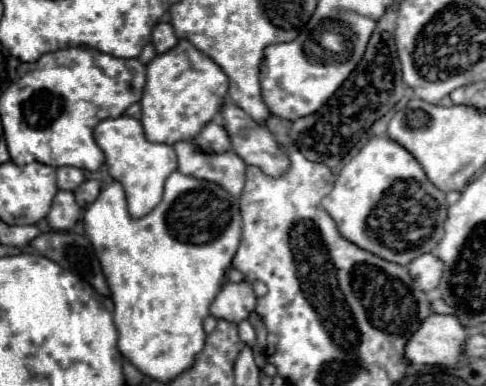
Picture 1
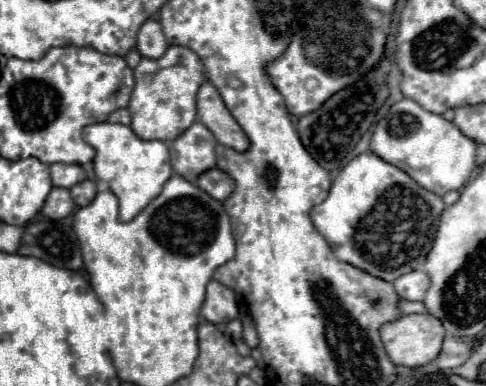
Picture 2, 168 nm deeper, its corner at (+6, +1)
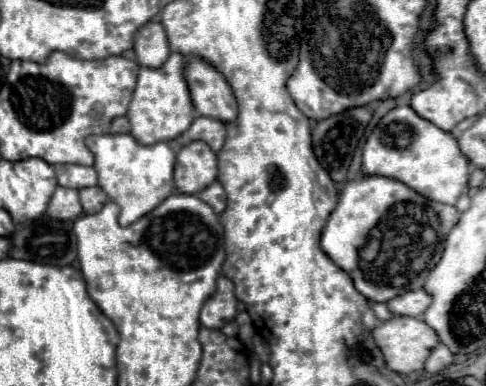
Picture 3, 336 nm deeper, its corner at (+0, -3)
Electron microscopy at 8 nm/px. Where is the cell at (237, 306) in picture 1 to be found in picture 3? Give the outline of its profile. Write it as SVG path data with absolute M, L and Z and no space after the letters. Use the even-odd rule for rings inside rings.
M218 277L218 287L216 293L204 303L200 311L200 323L210 329L222 329L228 321L234 321L238 311L238 299L234 295L234 285L226 277Z

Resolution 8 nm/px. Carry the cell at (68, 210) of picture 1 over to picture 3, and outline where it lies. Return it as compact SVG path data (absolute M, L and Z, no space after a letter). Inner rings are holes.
M58 187L50 199L48 211L46 211L52 219L76 219L82 215L82 205L78 199L78 191L76 189L68 189L68 187Z

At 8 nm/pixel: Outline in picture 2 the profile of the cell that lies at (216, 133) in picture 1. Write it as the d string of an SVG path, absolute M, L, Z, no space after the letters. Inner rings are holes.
M194 123L174 143L170 143L172 169L188 181L196 181L204 171L216 165L216 139L202 125Z

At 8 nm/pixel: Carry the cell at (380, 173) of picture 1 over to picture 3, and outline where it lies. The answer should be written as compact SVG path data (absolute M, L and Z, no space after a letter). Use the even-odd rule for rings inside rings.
M360 175L346 181L336 209L330 213L320 245L350 273L356 289L370 301L390 301L402 291L424 285L444 251L450 229L458 223L458 209L436 203L402 181L382 175Z

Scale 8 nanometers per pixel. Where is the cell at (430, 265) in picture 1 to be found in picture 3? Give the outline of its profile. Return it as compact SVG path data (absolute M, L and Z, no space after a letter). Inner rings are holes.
M420 287L420 289L412 289L412 291L406 291L406 293L390 299L386 305L396 315L422 317L422 313L428 309L430 303L432 303L432 297L426 293L424 287Z

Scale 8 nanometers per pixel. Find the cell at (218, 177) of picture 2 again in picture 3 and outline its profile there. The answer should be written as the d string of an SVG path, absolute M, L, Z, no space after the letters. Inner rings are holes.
M214 181L210 187L200 191L198 195L202 195L202 199L206 199L206 203L210 203L210 207L214 207L214 211L218 213L226 209L226 191L218 181Z

